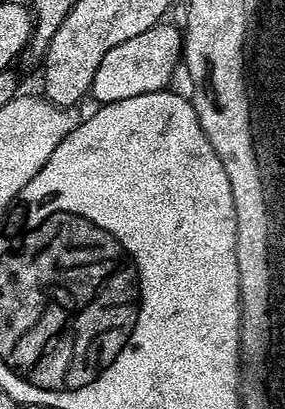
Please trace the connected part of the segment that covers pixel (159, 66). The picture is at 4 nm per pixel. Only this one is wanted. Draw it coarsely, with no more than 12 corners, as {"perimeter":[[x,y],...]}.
{"perimeter":[[160,21],[116,45],[91,96],[115,103],[165,90],[182,55],[181,28]]}

